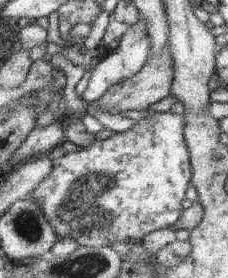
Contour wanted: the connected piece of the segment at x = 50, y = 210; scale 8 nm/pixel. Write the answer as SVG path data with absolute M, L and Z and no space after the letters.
M171 111L155 113L152 117L150 114L148 119L143 119L136 123L137 125L127 131L117 132L105 140L97 139L87 148L78 148L75 152L67 153L60 158L53 159L50 173L45 178L42 178L41 182L37 183L37 188L33 188L31 199L37 201L40 211L45 215L48 223L55 230L55 234L58 234L60 238L72 238L79 245L83 246L109 247L111 242L123 243L128 238L142 239L146 234L154 230L172 227L179 220L183 210L181 203L186 200L186 190L189 188L189 182L192 177L190 154L188 153L187 146L185 146L182 133L185 126L184 115L177 115L176 113L171 113Z

